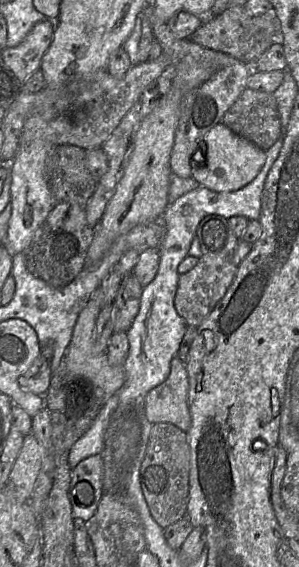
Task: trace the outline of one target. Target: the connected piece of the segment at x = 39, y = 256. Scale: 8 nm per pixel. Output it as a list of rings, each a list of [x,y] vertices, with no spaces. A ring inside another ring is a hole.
[[[56,202],[44,222],[36,230],[27,246],[23,249],[23,258],[27,269],[50,286],[61,289],[72,282],[85,268],[85,259],[94,237],[94,229],[87,221],[84,207],[69,202]]]

